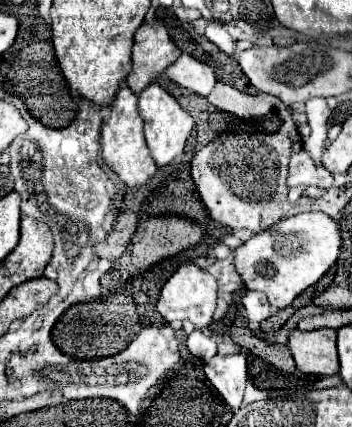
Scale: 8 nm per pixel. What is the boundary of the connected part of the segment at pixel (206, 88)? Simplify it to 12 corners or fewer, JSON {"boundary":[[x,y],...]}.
{"boundary":[[183,53],[165,75],[177,85],[209,95],[213,67]]}

